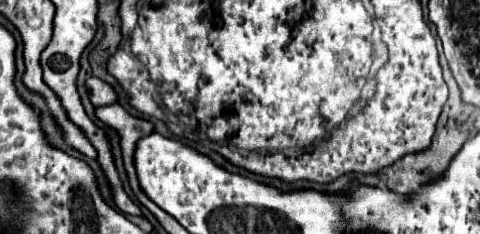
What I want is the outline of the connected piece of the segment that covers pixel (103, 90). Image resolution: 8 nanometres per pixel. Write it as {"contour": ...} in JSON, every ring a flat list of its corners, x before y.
{"contour":[[89,77,87,79,87,87,91,91,91,103,95,107,105,107,105,105,113,105,117,101,117,91,115,87,111,87,107,81,101,81,97,77]]}

